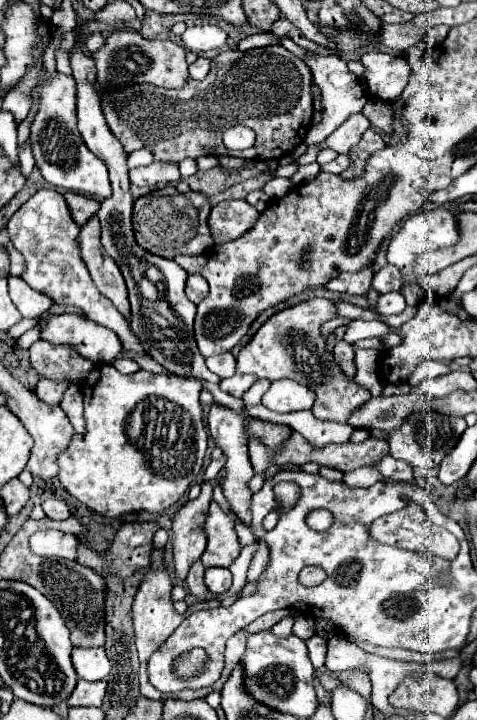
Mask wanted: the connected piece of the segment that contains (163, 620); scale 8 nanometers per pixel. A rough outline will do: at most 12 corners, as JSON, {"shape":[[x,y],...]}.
{"shape":[[163,554],[133,602],[139,682],[145,698],[163,700],[147,678],[147,660],[193,612],[219,606],[213,598],[177,614]]}

